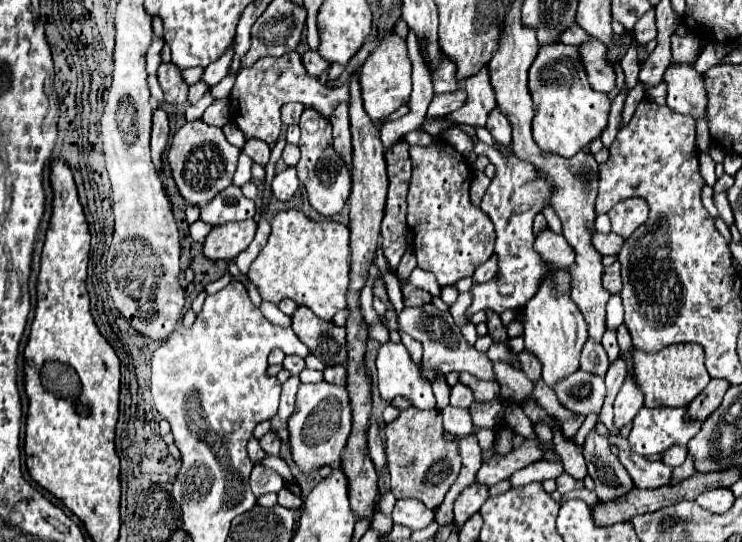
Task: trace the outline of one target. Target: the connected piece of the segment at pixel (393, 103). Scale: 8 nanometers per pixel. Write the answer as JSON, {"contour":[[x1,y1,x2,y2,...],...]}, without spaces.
{"contour":[[395,33,385,35,381,39,381,43,365,59,363,67,359,69,359,83,361,83,363,107,373,121,379,121,379,119,391,115,401,105,405,105,409,99,409,93,411,93,411,61,407,57,405,39,401,39]]}

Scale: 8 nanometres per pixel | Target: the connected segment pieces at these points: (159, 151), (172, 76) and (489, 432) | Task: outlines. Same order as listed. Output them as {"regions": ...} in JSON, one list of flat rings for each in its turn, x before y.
{"regions":[[[155,109,153,111,153,131,151,131,151,153,153,153,153,163,159,169,161,177,163,177,163,173,161,173,161,157,165,153,165,149,167,149,167,141,169,141,169,119,167,119,167,113,163,109]],[[161,63,157,69,157,79,163,89,163,97,171,105,187,101,187,83,181,79,181,69,173,63]],[[480,428,476,437,482,452,486,452,491,448,494,441,494,433,492,429]]]}

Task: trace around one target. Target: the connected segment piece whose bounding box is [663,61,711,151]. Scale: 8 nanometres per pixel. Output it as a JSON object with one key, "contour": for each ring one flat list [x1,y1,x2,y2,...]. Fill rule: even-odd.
{"contour":[[671,63,663,75,667,85,667,107,691,115,697,123,697,149,709,151,711,135,705,123,707,93,703,87,703,75,693,69,693,63]]}

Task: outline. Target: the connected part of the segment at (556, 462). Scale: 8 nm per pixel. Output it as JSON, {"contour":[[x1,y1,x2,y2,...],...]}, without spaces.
{"contour":[[555,457,553,461,537,461,537,463,531,463,529,467,523,467,521,471,513,473,509,477,509,481,515,487,521,487,521,485,527,485,527,483,533,483,533,481,557,479,561,473,563,473,563,463,561,463,559,457]]}

